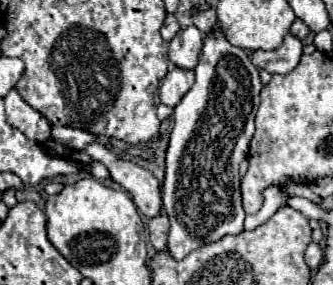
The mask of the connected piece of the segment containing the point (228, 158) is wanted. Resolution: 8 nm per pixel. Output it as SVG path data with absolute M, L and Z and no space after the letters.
M217 29L205 37L199 65L195 67L195 85L179 101L173 111L173 129L165 153L165 181L163 181L163 207L169 217L171 229L167 237L167 251L173 259L181 261L201 245L219 241L225 235L243 233L245 211L241 205L241 179L239 163L249 153L249 141L255 133L255 113L259 109L259 93L263 85L259 71L253 67L249 55L233 47Z

